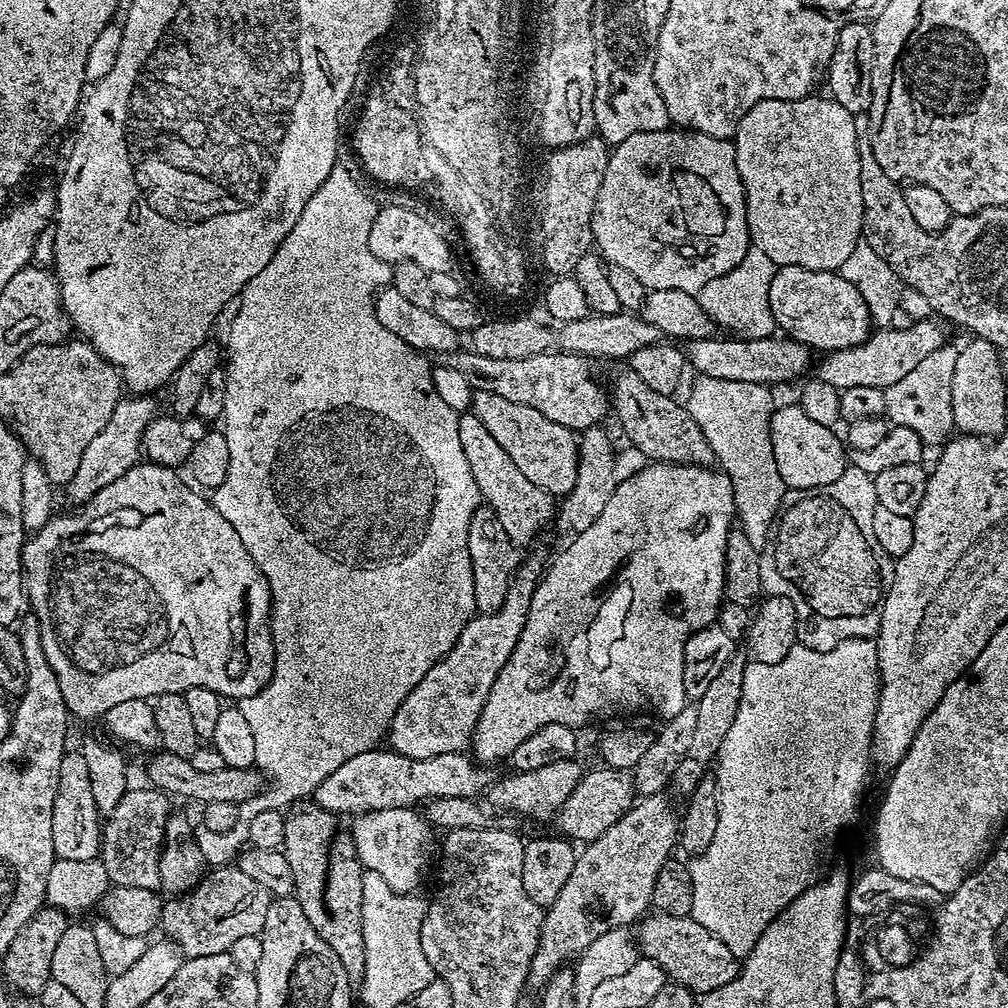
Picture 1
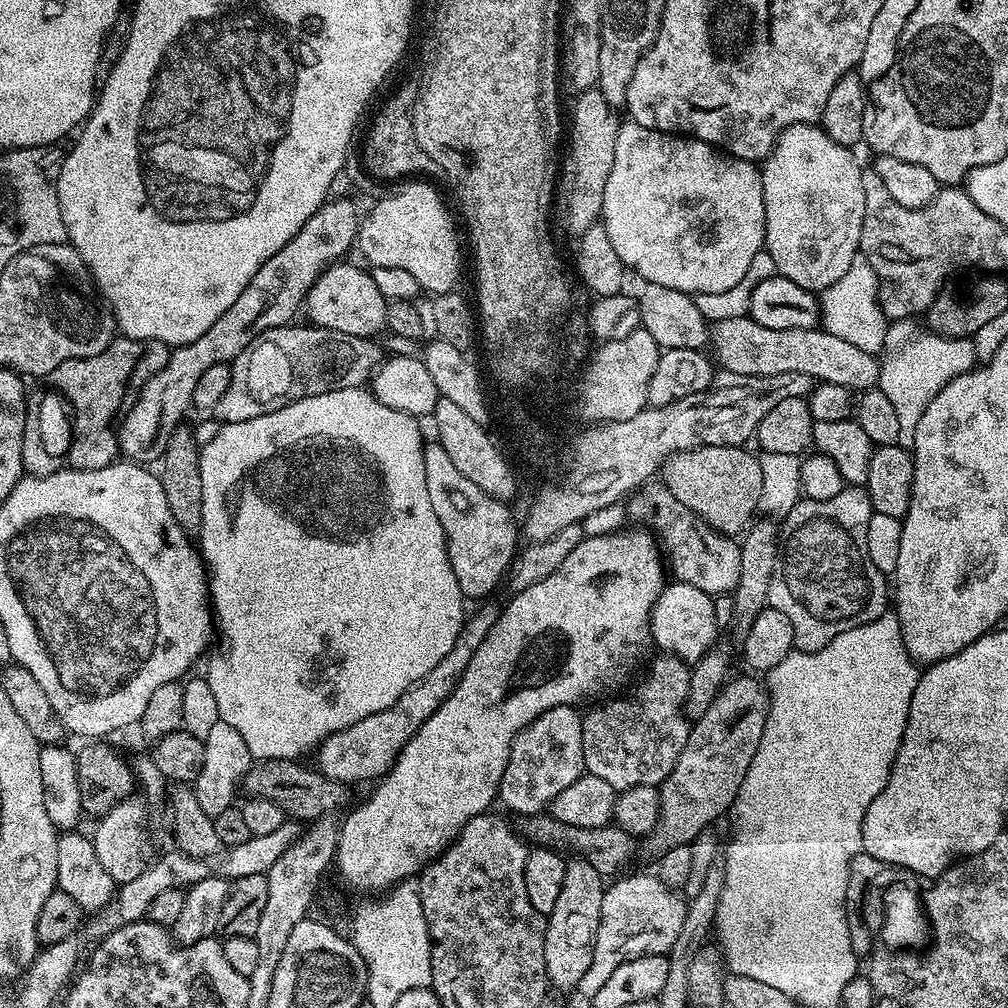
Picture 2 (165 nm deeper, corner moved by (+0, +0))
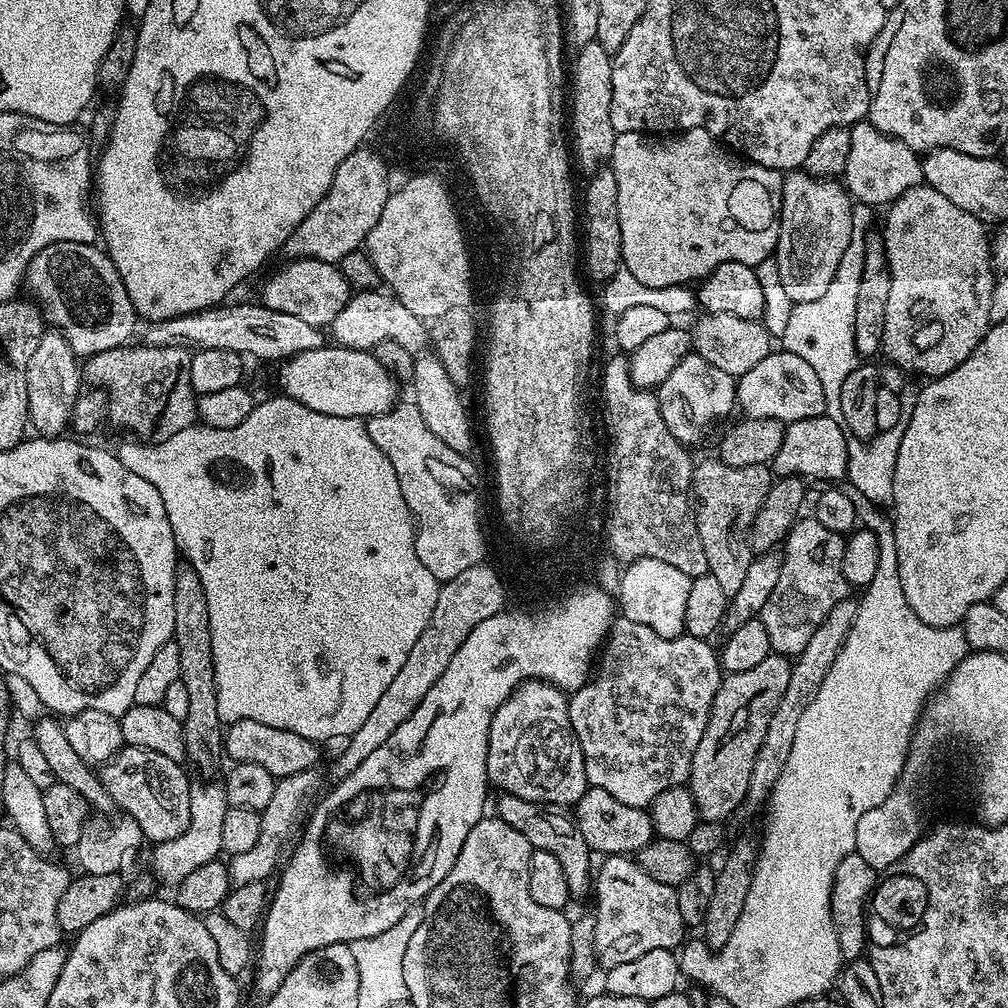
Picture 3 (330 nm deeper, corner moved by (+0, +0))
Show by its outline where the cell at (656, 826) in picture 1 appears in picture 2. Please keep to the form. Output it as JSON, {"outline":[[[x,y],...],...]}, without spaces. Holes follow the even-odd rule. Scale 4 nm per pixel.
{"outline":[[[747,675],[729,679],[714,702],[710,702],[706,714],[689,727],[686,746],[682,746],[674,770],[658,785],[660,817],[650,834],[653,853],[691,844],[698,834],[709,831],[727,808],[729,811],[735,805],[746,770],[750,770],[758,742],[762,742],[768,717],[768,689],[756,681],[759,679],[755,675]]]}

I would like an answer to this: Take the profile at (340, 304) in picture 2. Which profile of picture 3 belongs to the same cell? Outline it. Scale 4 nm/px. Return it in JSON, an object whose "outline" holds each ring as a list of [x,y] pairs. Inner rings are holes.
{"outline":[[[321,260],[287,261],[285,268],[280,268],[264,284],[258,296],[259,303],[270,310],[278,310],[282,314],[294,314],[294,318],[302,318],[302,322],[310,322],[310,326],[324,330],[338,318],[338,310],[346,306],[350,295],[348,280],[340,272],[337,265]]]}

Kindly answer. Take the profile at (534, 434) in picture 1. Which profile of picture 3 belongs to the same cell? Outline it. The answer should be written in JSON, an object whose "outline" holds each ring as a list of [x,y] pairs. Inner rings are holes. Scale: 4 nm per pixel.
{"outline":[[[360,290],[349,295],[346,306],[338,310],[338,318],[330,325],[330,336],[342,348],[363,348],[372,350],[376,343],[386,339],[396,340],[413,354],[420,354],[429,347],[430,332],[425,321],[419,320],[395,296],[384,290]]]}

